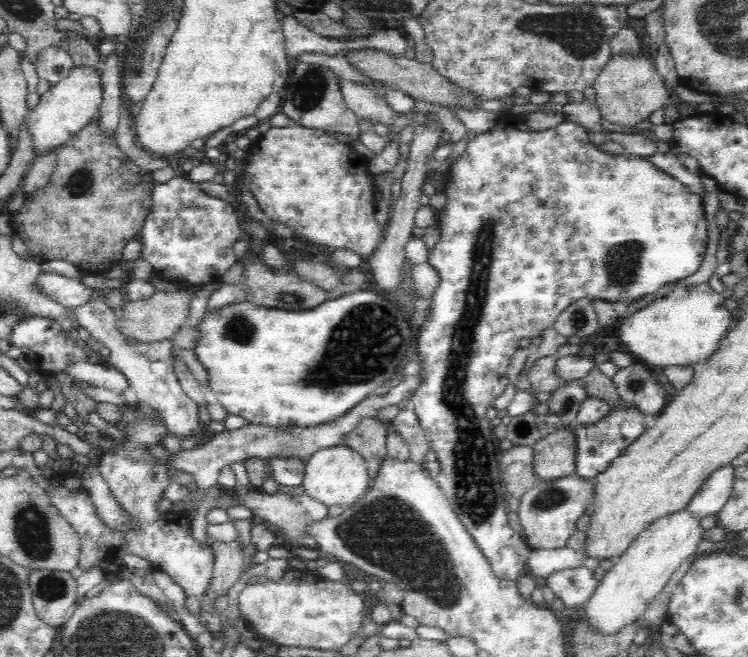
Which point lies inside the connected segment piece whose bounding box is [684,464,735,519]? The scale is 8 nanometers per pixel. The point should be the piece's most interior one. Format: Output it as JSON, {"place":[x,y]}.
{"place":[713,495]}

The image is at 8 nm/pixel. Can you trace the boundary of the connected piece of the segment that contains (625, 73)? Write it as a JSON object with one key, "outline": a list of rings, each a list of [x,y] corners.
{"outline":[[[643,55],[612,57],[596,77],[593,87],[597,94],[601,120],[627,128],[640,124],[648,119],[650,114],[671,102],[670,92],[666,90],[662,79],[658,76],[654,63]]]}

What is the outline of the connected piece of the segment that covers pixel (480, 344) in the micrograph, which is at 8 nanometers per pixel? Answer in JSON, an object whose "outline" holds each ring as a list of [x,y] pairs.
{"outline":[[[564,121],[543,131],[532,131],[524,127],[519,129],[507,127],[501,130],[491,128],[485,133],[480,133],[469,140],[463,155],[448,168],[442,187],[447,194],[448,203],[442,212],[437,213],[436,228],[440,230],[440,241],[427,256],[427,262],[440,276],[440,285],[431,298],[431,313],[421,329],[416,330],[416,349],[422,357],[423,364],[420,386],[409,401],[424,431],[429,449],[435,453],[440,465],[440,472],[435,477],[435,482],[476,541],[478,548],[488,559],[493,573],[500,579],[514,580],[520,570],[527,566],[528,546],[516,535],[509,523],[508,510],[506,510],[508,508],[507,497],[502,489],[502,476],[499,472],[499,461],[496,460],[496,448],[494,444],[490,444],[492,425],[486,418],[486,410],[493,406],[494,400],[504,392],[508,384],[506,366],[510,364],[513,355],[520,348],[520,340],[540,338],[542,330],[552,327],[564,309],[581,298],[625,304],[630,300],[640,300],[648,294],[658,292],[664,286],[675,284],[676,280],[695,274],[703,264],[709,241],[703,198],[673,176],[660,171],[645,157],[613,155],[598,150],[596,145],[590,143],[584,127],[572,121]]]}

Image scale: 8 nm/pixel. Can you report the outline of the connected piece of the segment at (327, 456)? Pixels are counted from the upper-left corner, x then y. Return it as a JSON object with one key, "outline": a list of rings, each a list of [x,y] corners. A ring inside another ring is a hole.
{"outline":[[[336,445],[321,448],[307,460],[301,488],[304,488],[307,496],[322,503],[326,508],[340,506],[346,510],[368,494],[371,482],[372,479],[362,455],[344,445]]]}

